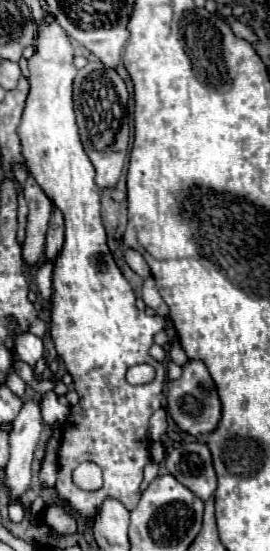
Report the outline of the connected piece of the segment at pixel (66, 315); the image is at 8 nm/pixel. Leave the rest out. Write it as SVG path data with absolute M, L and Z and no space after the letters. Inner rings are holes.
M45 17L43 25L39 27L37 37L37 53L29 59L29 83L31 91L27 97L25 113L19 125L19 137L23 147L23 157L27 161L29 173L37 179L41 189L47 193L47 197L63 211L65 215L65 245L61 253L55 259L55 271L53 271L53 303L50 309L49 331L53 337L53 343L57 347L57 355L61 357L65 369L73 377L75 391L79 393L79 403L69 411L67 421L63 423L61 431L61 447L57 455L57 497L65 503L69 503L81 517L95 519L95 515L101 509L101 503L107 497L113 497L121 501L129 511L137 507L141 499L141 483L143 483L143 467L151 463L149 455L149 417L153 411L161 407L163 399L163 385L167 369L163 363L155 361L149 355L149 349L153 345L153 335L157 335L165 325L161 317L149 317L135 307L135 293L129 285L129 281L121 275L117 263L113 261L113 255L107 247L105 229L101 223L99 213L99 189L93 181L95 169L83 151L79 129L75 123L73 113L73 77L77 75L77 69L73 65L73 47L61 25L53 17ZM149 363L155 367L157 377L147 385L129 385L125 379L125 373L131 365ZM93 461L103 469L103 487L97 491L83 491L79 489L71 473L73 469L83 463Z

